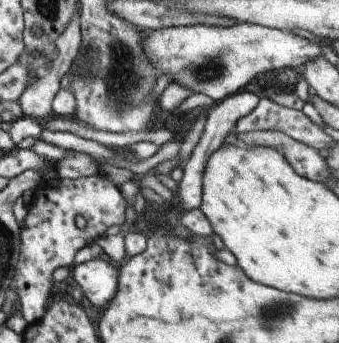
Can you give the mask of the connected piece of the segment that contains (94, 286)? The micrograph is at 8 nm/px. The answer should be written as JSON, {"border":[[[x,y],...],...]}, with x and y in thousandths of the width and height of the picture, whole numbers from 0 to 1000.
{"border":[[[239,758],[215,778],[215,813],[248,866],[286,901],[304,901],[342,851],[345,773],[322,758]]]}

